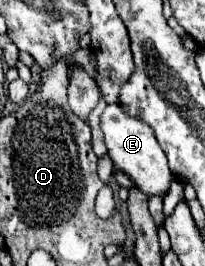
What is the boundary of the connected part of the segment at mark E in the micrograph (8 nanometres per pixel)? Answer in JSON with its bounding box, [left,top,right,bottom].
[100,104,172,198]

